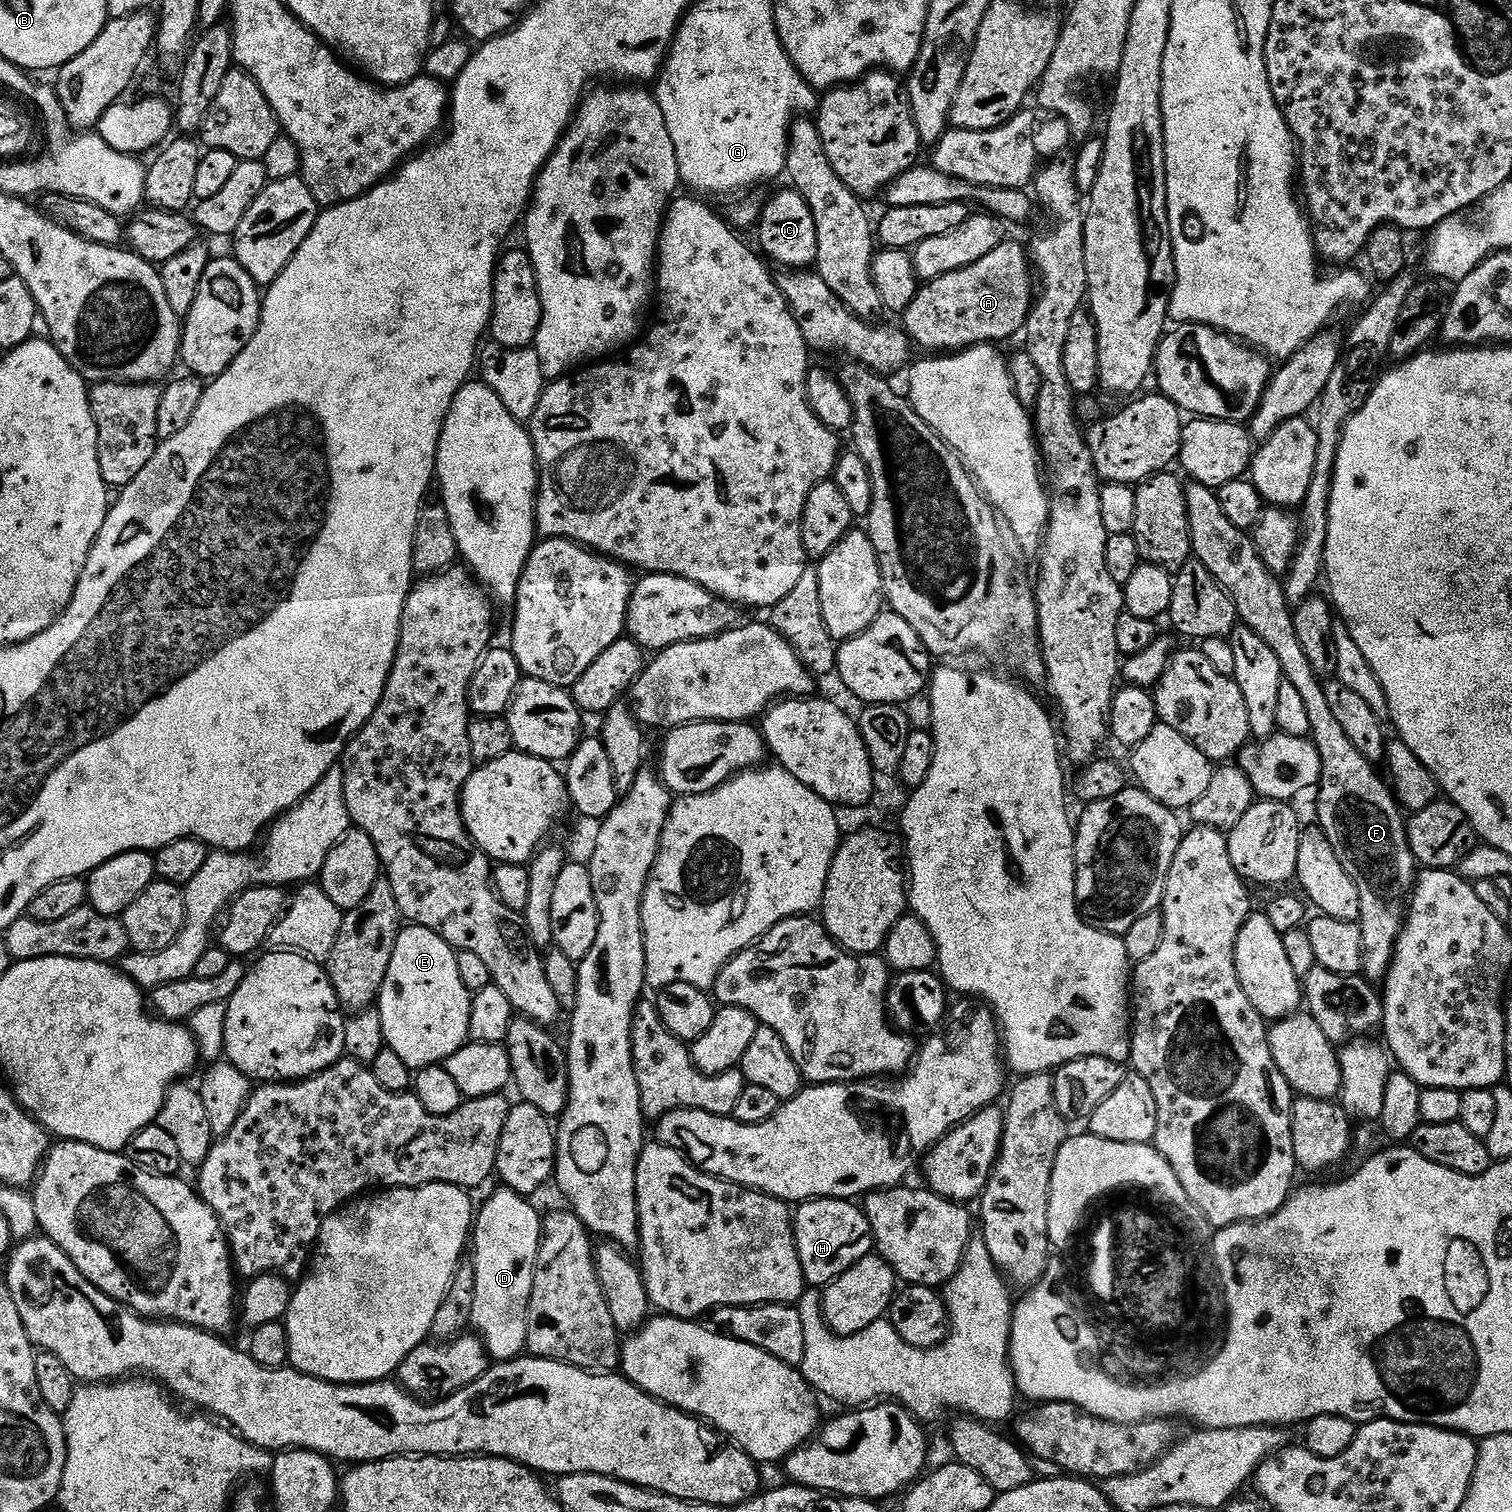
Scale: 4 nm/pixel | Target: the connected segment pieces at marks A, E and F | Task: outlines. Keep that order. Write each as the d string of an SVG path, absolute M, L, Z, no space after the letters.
M1012 238L994 246L986 258L962 266L962 270L950 270L938 278L921 283L914 302L902 314L902 327L909 341L920 348L929 348L932 354L955 354L976 344L996 344L1012 335L1023 333L1024 323L1032 309L1034 299L1034 269L1027 247L1015 244Z
M415 926L401 927L400 937L394 942L394 954L390 958L390 970L386 970L386 978L382 982L378 1007L382 1018L382 1034L384 1043L406 1066L419 1070L426 1066L443 1064L454 1050L469 1043L470 1006L473 993L462 986L462 977L458 974L456 949L445 940L438 938L434 930L426 930Z
M1189 483L1184 490L1186 510L1190 518L1190 538L1192 554L1195 559L1210 570L1212 577L1226 590L1226 594L1234 602L1239 623L1243 627L1254 630L1274 655L1278 657L1278 666L1282 666L1284 683L1294 686L1302 698L1302 706L1306 706L1306 718L1310 718L1310 739L1318 750L1318 758L1322 758L1322 774L1315 789L1316 816L1318 827L1330 838L1330 846L1334 846L1334 854L1338 854L1338 862L1342 862L1342 870L1354 878L1354 886L1358 886L1358 906L1360 907L1359 925L1362 930L1362 975L1369 982L1383 981L1392 967L1394 950L1404 929L1404 917L1410 904L1410 897L1418 875L1416 856L1408 845L1408 829L1402 809L1394 795L1393 789L1386 783L1385 777L1376 773L1377 769L1362 754L1358 754L1350 738L1346 738L1342 726L1334 719L1334 714L1326 699L1325 681L1314 674L1314 668L1306 659L1302 650L1302 642L1298 642L1298 630L1294 630L1294 608L1288 603L1284 593L1281 577L1276 576L1262 562L1258 550L1254 546L1251 535L1245 529L1234 526L1226 518L1222 506L1218 506L1216 492L1201 484Z

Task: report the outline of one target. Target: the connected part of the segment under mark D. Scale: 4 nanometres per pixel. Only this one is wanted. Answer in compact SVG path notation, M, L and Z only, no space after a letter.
M503 1186L497 1189L481 1208L479 1205L470 1233L470 1263L474 1266L474 1310L470 1324L493 1361L511 1362L528 1346L528 1307L534 1290L542 1216L536 1213L531 1199Z

